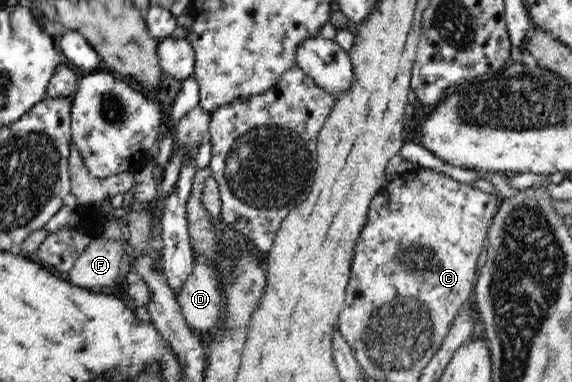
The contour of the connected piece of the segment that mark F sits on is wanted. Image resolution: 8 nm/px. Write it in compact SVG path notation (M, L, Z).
M95 238L78 256L68 274L68 283L80 289L97 290L118 284L124 247L105 238Z

